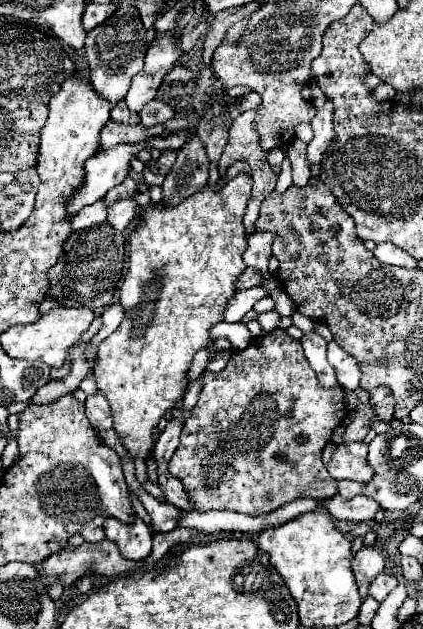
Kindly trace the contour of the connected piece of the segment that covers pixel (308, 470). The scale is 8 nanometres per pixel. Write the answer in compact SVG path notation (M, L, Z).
M273 329L271 333L263 335L263 337L257 337L253 339L245 349L241 351L233 351L227 367L219 373L211 373L211 371L205 371L201 375L201 397L197 401L197 405L193 407L189 419L185 421L183 425L183 433L181 433L181 443L175 451L175 455L171 457L169 461L169 473L173 477L177 477L183 487L185 487L185 493L189 495L189 501L193 503L195 511L199 513L205 513L205 511L213 511L213 509L221 509L221 511L235 511L235 513L245 513L245 515L251 515L251 517L259 517L259 515L265 515L285 503L291 503L299 497L313 497L313 499L329 499L337 493L337 481L333 477L329 477L323 461L321 461L321 451L323 447L329 443L331 439L331 433L337 425L341 425L347 417L347 407L345 407L345 393L343 393L343 387L333 387L333 389L325 389L319 379L317 379L317 373L311 369L309 361L305 359L303 355L303 347L297 339L291 339L285 329Z

